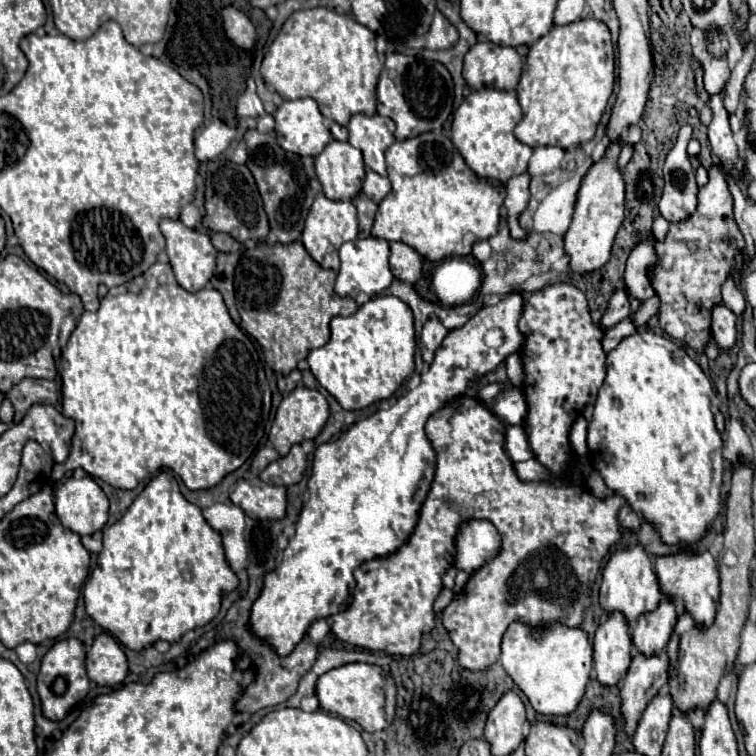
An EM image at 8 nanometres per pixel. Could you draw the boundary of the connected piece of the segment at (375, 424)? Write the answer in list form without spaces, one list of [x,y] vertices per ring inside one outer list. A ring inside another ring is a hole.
[[[509,293],[509,295],[505,295],[501,301],[497,301],[495,305],[489,305],[489,307],[479,309],[475,315],[471,315],[471,317],[465,321],[465,325],[461,325],[459,329],[449,331],[449,335],[445,337],[443,345],[437,349],[435,359],[433,359],[429,371],[427,371],[425,375],[421,375],[421,383],[419,383],[415,389],[411,389],[407,395],[398,398],[391,407],[378,409],[371,417],[367,417],[367,419],[363,419],[363,421],[359,421],[359,423],[353,423],[353,425],[351,425],[347,431],[343,431],[335,441],[329,441],[329,443],[323,443],[323,445],[317,447],[315,459],[313,459],[313,473],[311,473],[311,479],[309,479],[309,483],[307,483],[309,499],[307,499],[307,503],[305,503],[303,509],[301,509],[299,521],[297,521],[297,525],[295,525],[295,527],[297,527],[297,529],[295,529],[295,535],[289,539],[289,545],[287,545],[285,555],[283,555],[283,563],[281,563],[273,573],[269,573],[269,575],[265,577],[263,593],[259,595],[259,599],[255,601],[253,611],[251,611],[251,629],[253,629],[253,633],[255,633],[257,637],[269,641],[269,645],[273,645],[273,649],[275,649],[277,653],[281,653],[281,655],[291,653],[293,647],[297,645],[297,641],[301,641],[303,633],[309,629],[309,625],[311,625],[313,619],[317,619],[317,617],[329,617],[329,615],[341,611],[341,605],[347,601],[347,597],[349,597],[349,593],[351,593],[351,587],[353,587],[353,581],[355,581],[353,569],[357,569],[357,565],[361,565],[363,561],[369,561],[369,559],[373,559],[373,557],[387,557],[387,555],[395,553],[395,551],[409,539],[409,535],[411,535],[413,529],[415,529],[415,517],[417,517],[417,513],[419,513],[419,509],[421,509],[421,505],[423,505],[423,501],[425,501],[425,497],[427,497],[427,491],[429,491],[429,487],[431,487],[433,473],[435,473],[435,451],[433,451],[433,447],[431,447],[431,443],[429,443],[429,439],[427,439],[427,435],[425,435],[425,423],[427,423],[427,419],[429,419],[435,411],[439,411],[447,401],[451,401],[453,397],[465,395],[465,391],[469,389],[471,381],[481,379],[483,375],[487,375],[489,371],[493,371],[507,355],[519,353],[519,351],[521,351],[521,347],[523,347],[523,343],[525,343],[525,335],[523,335],[523,333],[519,331],[519,327],[517,327],[517,325],[519,325],[519,319],[521,319],[521,311],[523,311],[523,297],[521,297],[521,293]],[[491,327],[499,327],[499,329],[505,331],[505,357],[503,357],[501,351],[489,349],[489,347],[483,343],[483,335],[485,335],[485,331],[491,329]]]

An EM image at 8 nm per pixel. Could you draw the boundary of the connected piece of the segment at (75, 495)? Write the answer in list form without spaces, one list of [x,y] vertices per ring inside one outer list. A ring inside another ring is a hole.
[[[89,475],[67,479],[55,491],[55,509],[61,525],[79,535],[101,531],[109,517],[109,501],[103,489]]]

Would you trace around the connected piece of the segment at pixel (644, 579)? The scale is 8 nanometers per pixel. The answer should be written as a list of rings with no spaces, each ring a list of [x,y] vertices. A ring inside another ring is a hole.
[[[641,545],[623,549],[611,555],[603,571],[603,583],[601,583],[601,593],[599,593],[599,605],[605,613],[619,611],[627,623],[633,623],[637,621],[637,617],[653,611],[659,605],[661,597],[663,595],[659,589],[657,575],[653,571],[653,563]]]

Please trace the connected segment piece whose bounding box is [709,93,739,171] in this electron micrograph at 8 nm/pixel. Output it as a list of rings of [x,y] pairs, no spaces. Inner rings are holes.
[[[723,93],[713,95],[709,99],[709,105],[713,109],[713,121],[709,125],[711,149],[719,157],[725,171],[727,169],[733,171],[737,161],[739,161],[739,153],[737,153],[737,145],[735,145],[731,129],[729,129],[729,115],[727,115],[727,111],[723,107]]]

